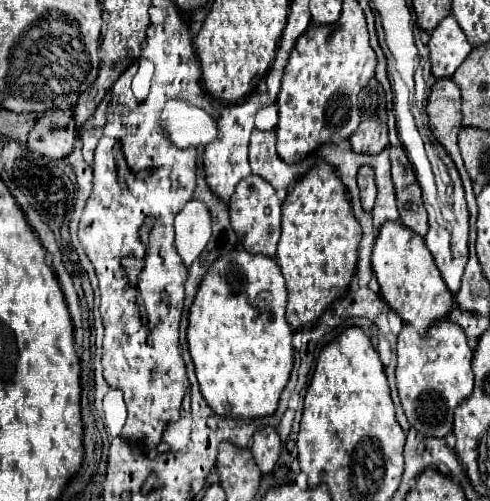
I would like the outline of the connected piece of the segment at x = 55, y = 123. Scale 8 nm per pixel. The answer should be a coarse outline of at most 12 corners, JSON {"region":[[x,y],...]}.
{"region":[[71,113],[41,115],[29,147],[63,159],[73,151],[77,125]]}

